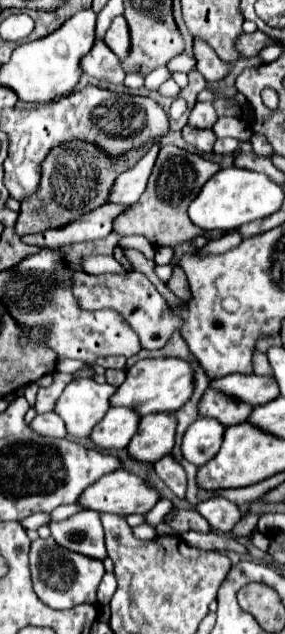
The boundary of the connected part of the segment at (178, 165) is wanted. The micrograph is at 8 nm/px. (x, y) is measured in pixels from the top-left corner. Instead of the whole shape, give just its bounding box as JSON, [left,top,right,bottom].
[113,146,223,246]

